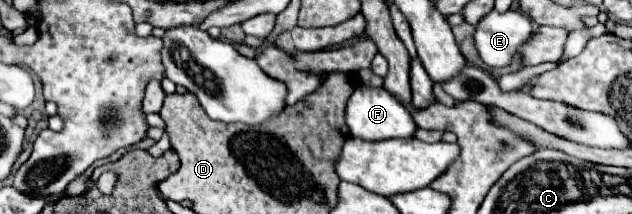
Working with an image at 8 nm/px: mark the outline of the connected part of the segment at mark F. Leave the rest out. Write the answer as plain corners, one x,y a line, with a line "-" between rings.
357,86
347,102
347,126
353,136
363,140
389,140
389,138
413,138
419,130
407,108
385,88

